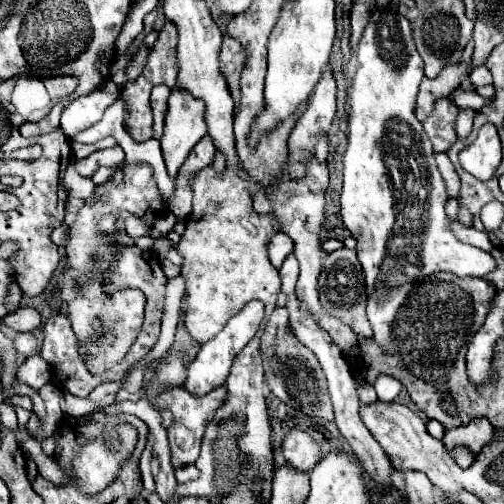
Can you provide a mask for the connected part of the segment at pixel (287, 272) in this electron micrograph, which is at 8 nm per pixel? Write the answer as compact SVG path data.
M289 255L283 263L283 267L279 269L279 275L281 275L281 293L287 295L287 309L289 309L289 315L291 315L291 327L297 335L297 339L301 339L301 343L305 343L319 359L321 363L321 369L327 377L327 383L329 383L329 395L331 395L331 401L333 401L333 411L335 411L335 423L341 431L341 435L349 441L349 445L353 447L355 455L359 457L359 461L363 463L365 471L371 475L371 479L377 483L377 485L385 485L385 483L391 483L391 461L389 457L385 455L383 447L373 439L373 435L369 433L369 429L365 427L365 423L361 421L361 415L359 415L359 399L357 399L357 393L355 393L355 385L353 385L353 375L351 375L351 369L349 365L345 363L343 355L341 355L341 349L331 341L329 335L325 335L325 331L319 327L319 321L317 317L313 317L309 311L301 309L301 301L297 299L295 295L295 283L297 283L297 277L299 277L299 263L295 259L295 255Z

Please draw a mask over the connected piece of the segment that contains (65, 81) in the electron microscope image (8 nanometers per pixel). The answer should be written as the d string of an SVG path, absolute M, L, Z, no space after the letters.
M49 77L47 83L43 81L47 93L49 93L49 99L51 99L51 105L55 105L61 97L69 95L75 91L77 87L77 79L73 77Z

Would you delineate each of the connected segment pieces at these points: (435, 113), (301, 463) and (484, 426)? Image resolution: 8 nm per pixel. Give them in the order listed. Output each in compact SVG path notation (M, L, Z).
M443 97L443 99L437 99L431 115L423 121L423 129L429 141L433 143L435 151L443 151L457 139L457 133L455 133L457 111L459 107L451 101L451 97Z
M305 431L287 433L281 449L283 449L283 455L285 455L287 463L297 471L309 471L321 459L319 445Z
M481 417L481 419L473 419L469 425L461 425L461 427L449 429L445 439L443 439L443 443L447 447L465 445L469 449L481 451L493 439L495 439L495 427L491 425L489 419Z

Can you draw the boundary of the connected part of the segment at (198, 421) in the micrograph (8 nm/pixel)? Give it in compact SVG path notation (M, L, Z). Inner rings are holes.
M173 387L169 391L163 391L159 395L159 407L169 409L173 413L173 425L169 427L169 445L171 445L171 465L173 467L185 467L195 463L199 457L199 447L201 447L201 437L205 433L205 427L209 419L213 417L213 411L223 403L225 399L225 387L217 387L209 391L203 397L191 395L185 387Z

